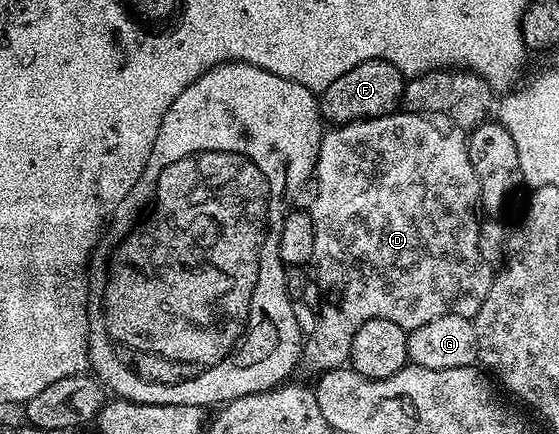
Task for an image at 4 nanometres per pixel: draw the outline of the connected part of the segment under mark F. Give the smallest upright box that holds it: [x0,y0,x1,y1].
[319,60,407,125]

